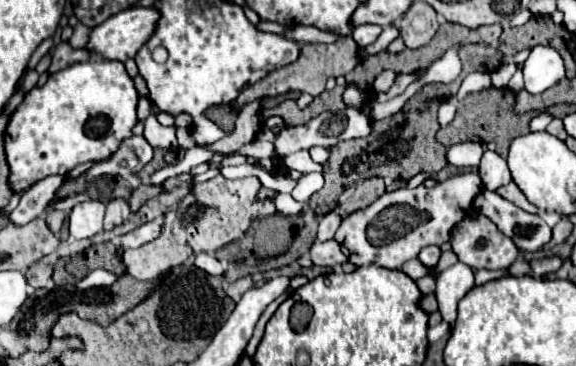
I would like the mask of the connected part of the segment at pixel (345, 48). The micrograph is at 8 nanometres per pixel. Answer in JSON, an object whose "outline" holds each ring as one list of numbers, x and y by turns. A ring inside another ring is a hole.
{"outline":[[341,37,337,43,325,45,325,43,311,43,311,45,303,45,301,47,301,55,295,63,275,69,273,73,269,73,261,83,255,83,253,87,247,87,235,101,235,107,243,107,245,103,253,101,253,99,263,99,263,97,271,97,271,95,281,95,281,93,289,93,289,91,301,91,301,93,309,93,309,95,319,95,325,87,327,77,339,77,339,75,347,75,355,65,359,63,357,57,357,45,351,37]]}

